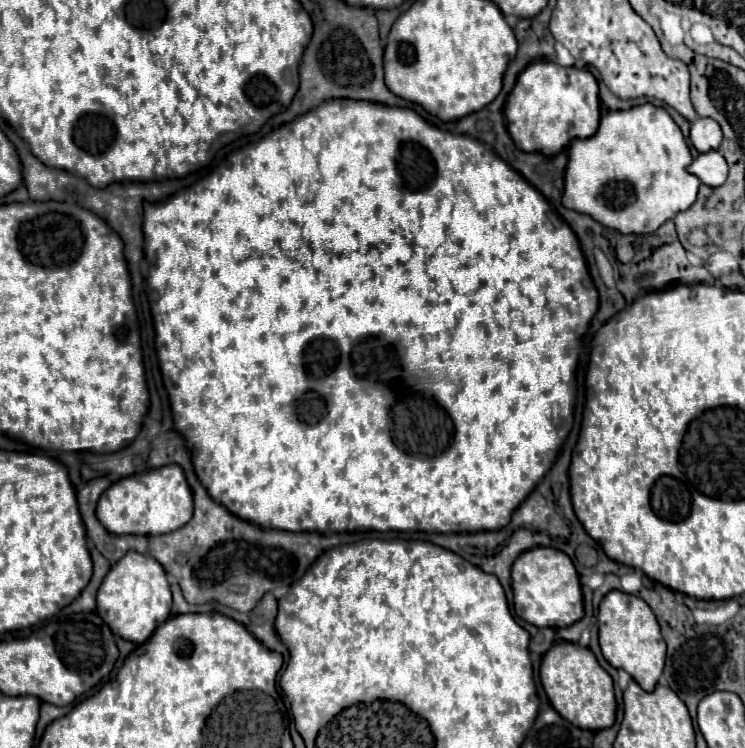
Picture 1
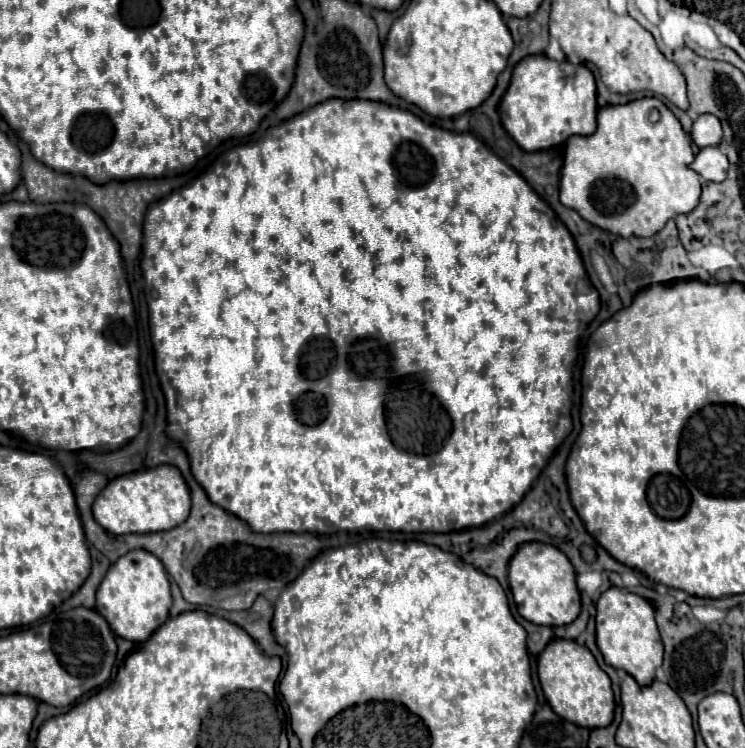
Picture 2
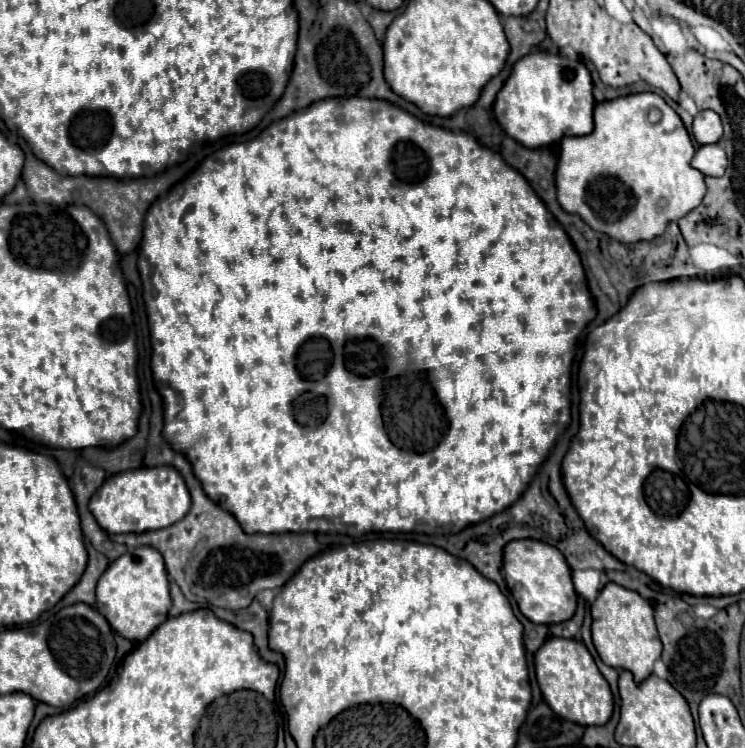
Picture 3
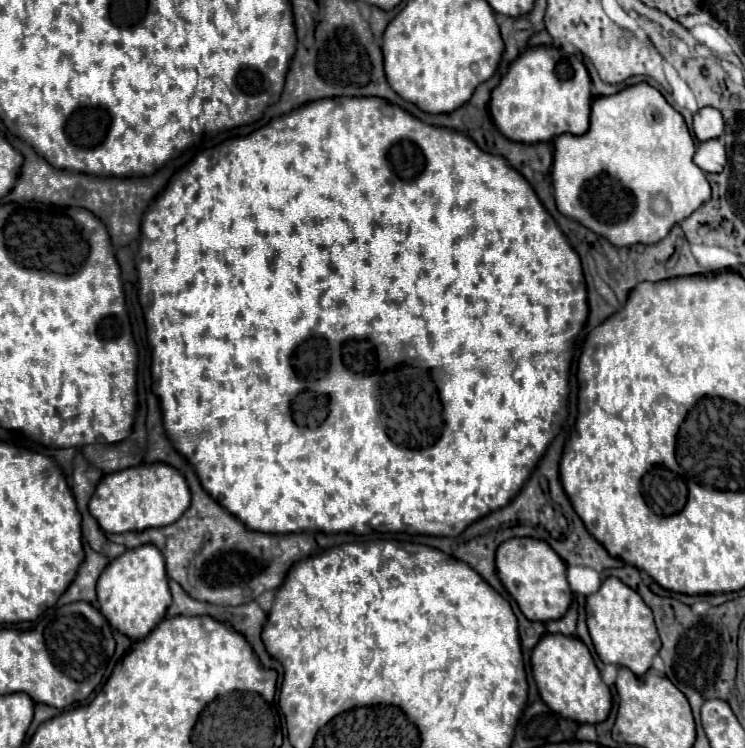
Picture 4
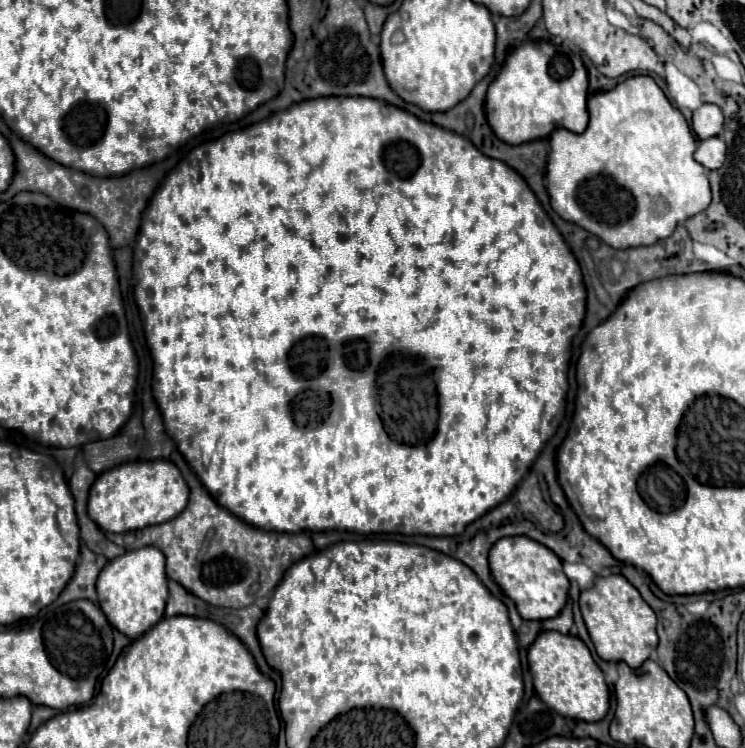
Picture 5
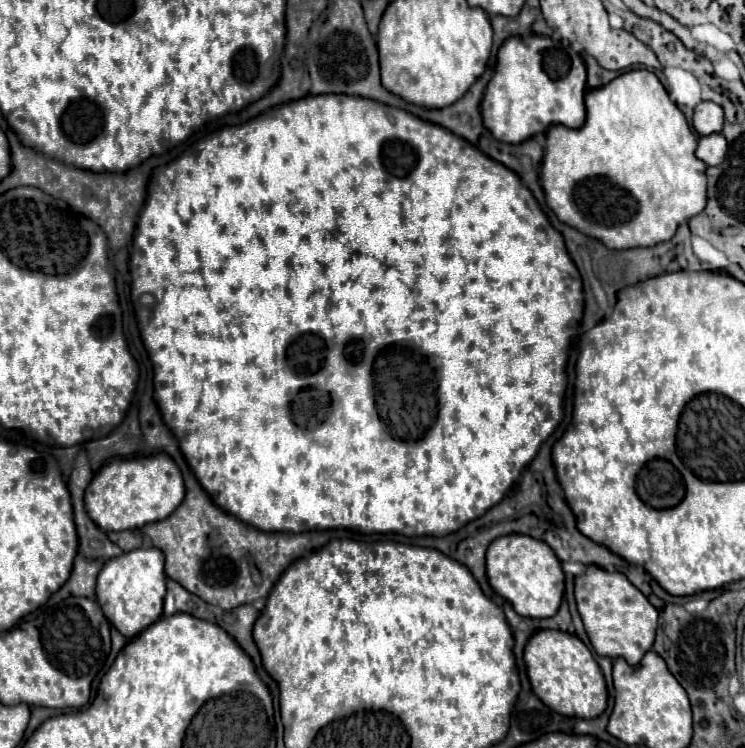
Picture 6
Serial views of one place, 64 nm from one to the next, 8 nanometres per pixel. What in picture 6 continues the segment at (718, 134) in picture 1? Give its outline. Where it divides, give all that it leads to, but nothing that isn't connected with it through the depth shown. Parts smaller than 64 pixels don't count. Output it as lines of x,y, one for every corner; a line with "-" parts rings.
700,102
694,108
692,126
698,136
710,136
712,132
720,132
724,122
724,112
716,102

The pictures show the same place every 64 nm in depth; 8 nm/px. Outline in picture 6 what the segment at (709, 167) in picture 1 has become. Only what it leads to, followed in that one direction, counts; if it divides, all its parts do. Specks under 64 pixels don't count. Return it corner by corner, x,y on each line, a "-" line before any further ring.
710,134
702,136
696,148
696,156
706,164
706,166
718,166
724,156
726,156
726,140
722,134

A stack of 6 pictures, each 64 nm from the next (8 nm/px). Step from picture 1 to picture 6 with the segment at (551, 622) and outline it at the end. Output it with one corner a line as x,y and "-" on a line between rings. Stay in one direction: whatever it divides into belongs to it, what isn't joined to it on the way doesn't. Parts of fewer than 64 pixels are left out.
524,534
496,538
486,552
486,572
496,594
512,602
514,610
526,618
550,618
558,612
564,596
564,572
558,556
546,542

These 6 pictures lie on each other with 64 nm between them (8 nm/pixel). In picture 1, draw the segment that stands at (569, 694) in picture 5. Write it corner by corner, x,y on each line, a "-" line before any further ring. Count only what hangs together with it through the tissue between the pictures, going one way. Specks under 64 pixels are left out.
556,642
542,658
540,680
554,710
582,730
604,730
616,720
616,698
612,676
598,664
588,648
572,642

